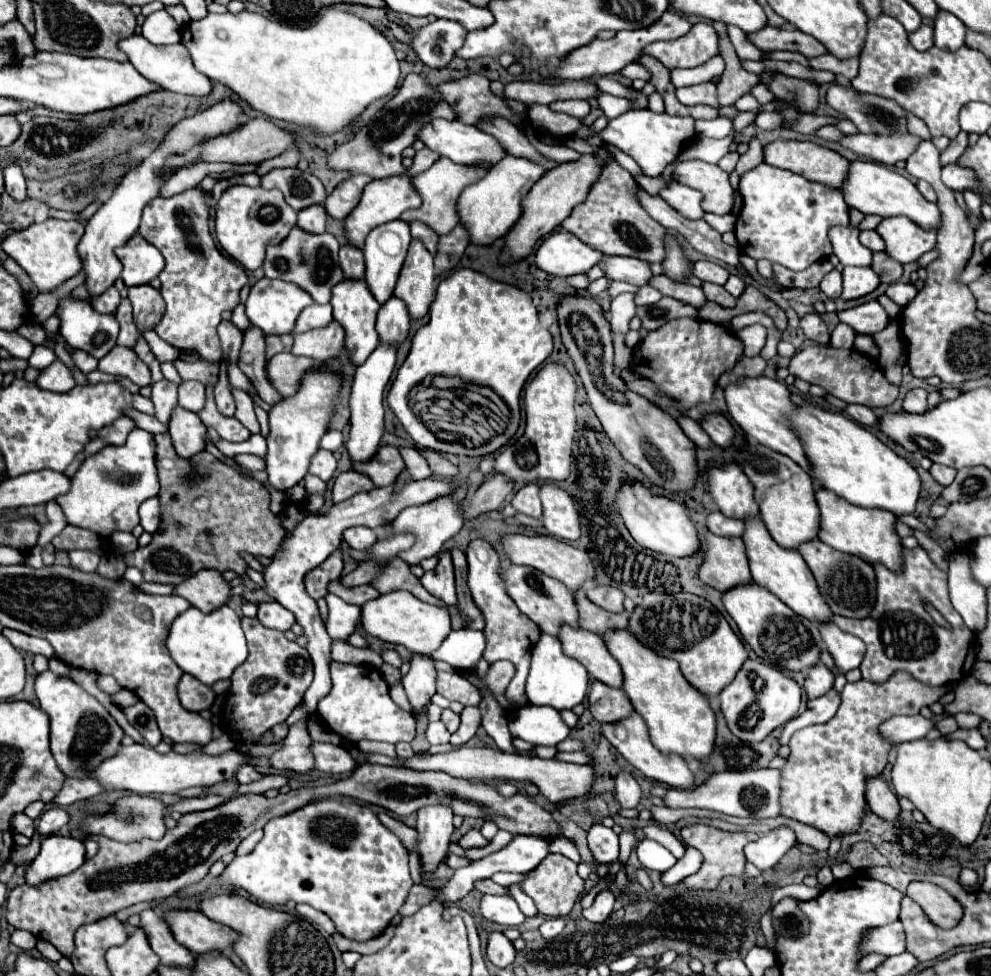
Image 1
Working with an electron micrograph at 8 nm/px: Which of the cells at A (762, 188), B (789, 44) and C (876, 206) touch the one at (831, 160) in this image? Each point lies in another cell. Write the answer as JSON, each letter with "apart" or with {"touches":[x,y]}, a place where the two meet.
{"A":{"touches":[802,175]},"B":"apart","C":{"touches":[845,175]}}

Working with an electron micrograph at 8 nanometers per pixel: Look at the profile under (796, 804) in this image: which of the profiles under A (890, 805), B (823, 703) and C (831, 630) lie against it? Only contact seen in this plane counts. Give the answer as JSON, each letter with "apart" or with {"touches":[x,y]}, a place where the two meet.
{"A":{"touches":[865,789]},"B":{"touches":[818,723]},"C":{"touches":[843,686]}}

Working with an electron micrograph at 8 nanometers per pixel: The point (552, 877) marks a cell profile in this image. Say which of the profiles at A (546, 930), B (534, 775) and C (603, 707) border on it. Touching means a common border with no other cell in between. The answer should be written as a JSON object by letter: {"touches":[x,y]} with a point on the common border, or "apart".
{"A":{"touches":[555,917]},"B":"apart","C":"apart"}

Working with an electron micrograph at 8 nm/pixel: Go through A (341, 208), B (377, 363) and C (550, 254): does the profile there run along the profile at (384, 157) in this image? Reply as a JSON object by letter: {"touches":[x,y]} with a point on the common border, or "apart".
{"A":{"touches":[364,174]},"B":"apart","C":"apart"}

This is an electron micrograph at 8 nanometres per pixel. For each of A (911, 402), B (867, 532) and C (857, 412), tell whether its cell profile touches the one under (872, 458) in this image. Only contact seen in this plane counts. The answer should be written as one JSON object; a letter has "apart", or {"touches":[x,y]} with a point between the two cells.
{"A":"apart","B":{"touches":[854,503]},"C":{"touches":[852,418]}}

